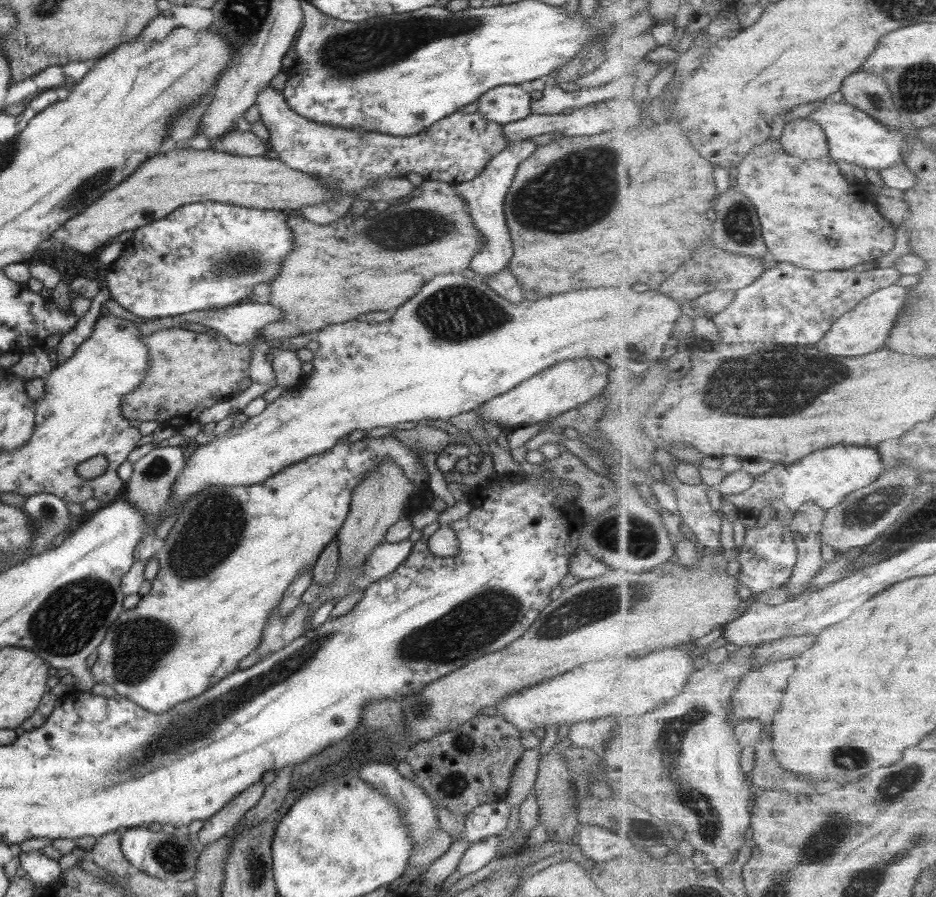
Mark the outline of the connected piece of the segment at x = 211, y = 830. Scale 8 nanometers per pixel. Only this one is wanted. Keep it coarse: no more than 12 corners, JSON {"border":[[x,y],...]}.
{"border":[[261,781],[247,787],[213,816],[196,837],[206,845],[238,824],[263,794]]}

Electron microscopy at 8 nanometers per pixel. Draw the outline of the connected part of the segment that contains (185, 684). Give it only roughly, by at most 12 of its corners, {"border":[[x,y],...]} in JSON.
{"border":[[393,436],[186,498],[94,682],[155,715],[257,648]]}

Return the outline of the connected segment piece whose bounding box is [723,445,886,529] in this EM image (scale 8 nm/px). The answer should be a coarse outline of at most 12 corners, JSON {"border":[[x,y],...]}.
{"border":[[824,447],[776,463],[742,494],[740,515],[788,529],[805,503],[827,511],[885,473],[875,447]]}

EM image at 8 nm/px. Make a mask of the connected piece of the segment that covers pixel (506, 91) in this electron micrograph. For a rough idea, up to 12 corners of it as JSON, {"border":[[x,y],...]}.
{"border":[[519,86],[491,88],[478,99],[485,120],[504,125],[529,115]]}

